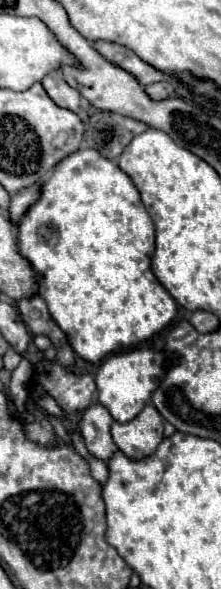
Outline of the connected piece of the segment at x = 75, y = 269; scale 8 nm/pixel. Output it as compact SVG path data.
M77 150L55 166L53 176L43 182L41 198L21 220L17 238L21 256L35 270L39 296L47 302L51 318L63 330L69 348L87 362L99 364L109 354L125 352L149 340L177 314L175 298L151 272L155 226L141 202L139 190L117 164L95 150Z

